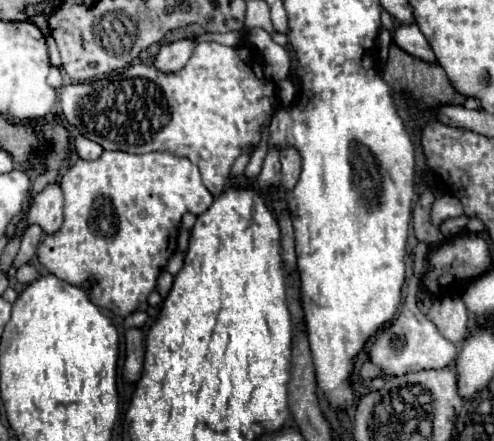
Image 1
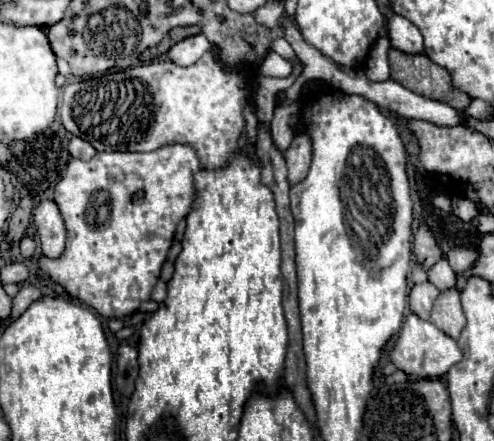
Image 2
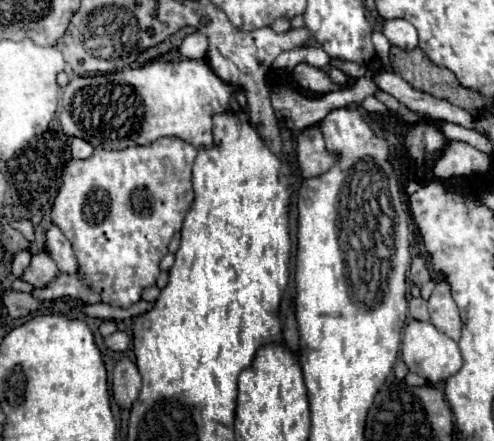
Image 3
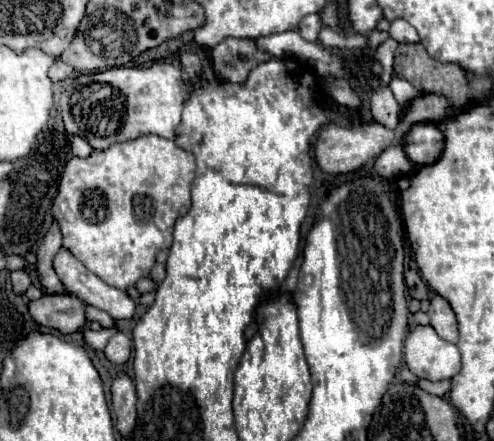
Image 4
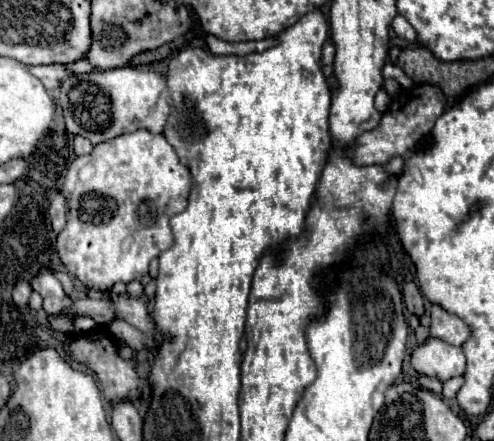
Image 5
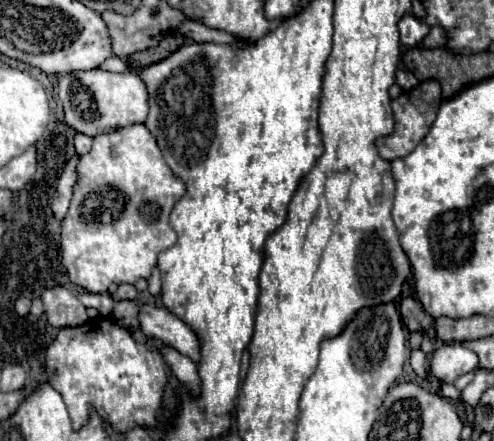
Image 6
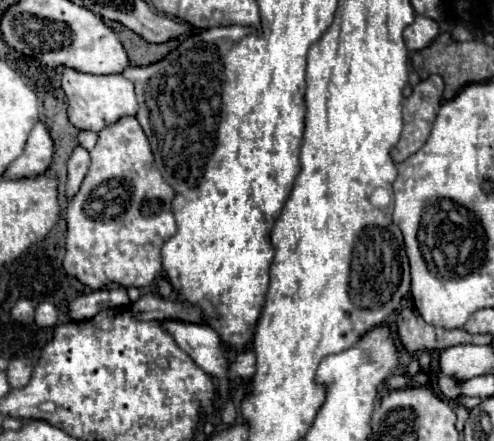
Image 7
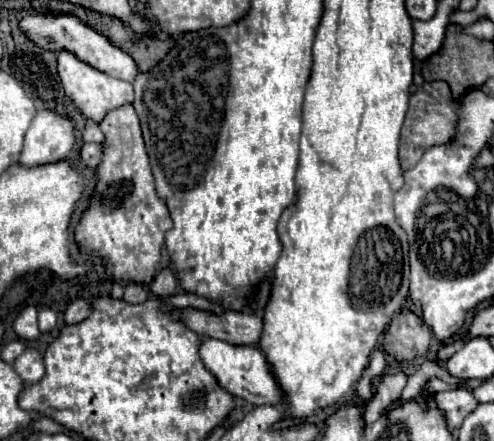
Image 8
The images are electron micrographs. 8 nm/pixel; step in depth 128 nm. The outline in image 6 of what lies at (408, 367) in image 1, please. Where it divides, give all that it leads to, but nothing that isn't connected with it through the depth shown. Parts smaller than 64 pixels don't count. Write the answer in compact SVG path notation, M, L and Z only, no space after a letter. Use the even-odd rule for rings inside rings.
M440 344L428 360L430 374L440 382L454 382L458 376L472 372L478 356L464 344Z

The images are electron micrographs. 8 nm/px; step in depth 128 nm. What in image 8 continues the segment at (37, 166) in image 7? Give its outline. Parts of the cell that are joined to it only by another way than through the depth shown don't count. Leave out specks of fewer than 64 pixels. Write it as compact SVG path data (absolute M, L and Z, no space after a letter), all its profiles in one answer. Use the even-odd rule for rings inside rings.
M40 110L26 132L20 164L34 168L64 160L74 144L74 136L76 128L68 116L60 116L52 110Z

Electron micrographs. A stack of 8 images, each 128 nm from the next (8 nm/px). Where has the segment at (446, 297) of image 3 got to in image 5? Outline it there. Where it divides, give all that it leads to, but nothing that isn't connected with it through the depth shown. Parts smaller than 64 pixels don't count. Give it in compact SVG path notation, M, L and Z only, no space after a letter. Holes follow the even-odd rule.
M432 306L432 322L430 322L430 334L434 338L440 338L452 346L462 346L464 340L470 336L470 328L454 314L446 312L442 306Z

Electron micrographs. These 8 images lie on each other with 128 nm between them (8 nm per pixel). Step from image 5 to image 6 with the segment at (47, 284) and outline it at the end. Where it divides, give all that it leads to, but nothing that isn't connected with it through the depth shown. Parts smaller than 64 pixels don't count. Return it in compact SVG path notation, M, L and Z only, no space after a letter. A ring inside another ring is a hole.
M64 286L44 288L44 292L42 292L40 298L44 302L48 322L52 326L56 326L56 328L80 326L80 324L84 324L88 320L86 308Z

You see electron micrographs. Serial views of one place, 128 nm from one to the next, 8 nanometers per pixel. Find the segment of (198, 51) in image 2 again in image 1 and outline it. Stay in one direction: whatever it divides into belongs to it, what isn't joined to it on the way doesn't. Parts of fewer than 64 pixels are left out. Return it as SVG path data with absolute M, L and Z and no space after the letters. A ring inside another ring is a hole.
M178 40L178 42L166 44L160 48L158 56L154 58L154 66L162 72L178 72L188 62L188 56L192 54L194 46L196 44L192 40Z

